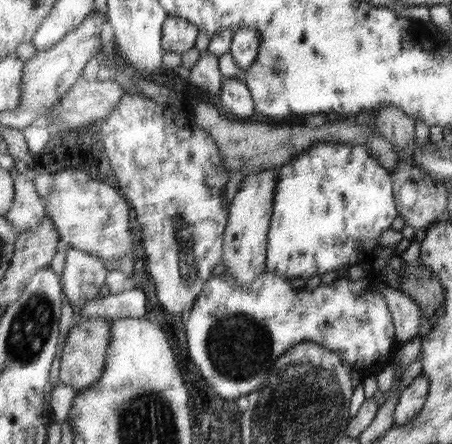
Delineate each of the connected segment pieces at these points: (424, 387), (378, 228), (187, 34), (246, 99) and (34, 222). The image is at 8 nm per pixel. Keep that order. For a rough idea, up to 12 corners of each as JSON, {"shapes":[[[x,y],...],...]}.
{"shapes":[[[425,374],[401,394],[395,426],[410,424],[430,392]],[[369,146],[276,170],[266,272],[368,261],[399,216]],[[168,16],[163,49],[182,56],[196,46],[201,29]],[[242,76],[226,78],[219,98],[223,109],[246,120],[256,112]],[[18,174],[16,204],[5,217],[19,233],[47,215],[35,176]]]}

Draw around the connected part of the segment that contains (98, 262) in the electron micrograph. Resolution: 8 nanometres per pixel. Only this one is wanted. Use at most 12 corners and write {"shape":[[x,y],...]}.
{"shape":[[69,247],[62,282],[71,306],[99,296],[102,258]]}

